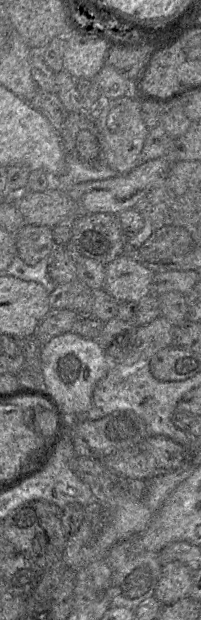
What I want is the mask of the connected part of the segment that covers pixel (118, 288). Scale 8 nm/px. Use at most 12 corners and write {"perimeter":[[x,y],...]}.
{"perimeter":[[123,254],[106,265],[103,289],[117,302],[152,294],[151,270]]}

